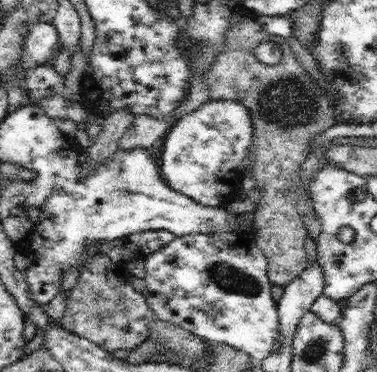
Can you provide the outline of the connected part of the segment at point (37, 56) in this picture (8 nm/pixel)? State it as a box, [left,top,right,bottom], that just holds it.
[20,23,61,73]

